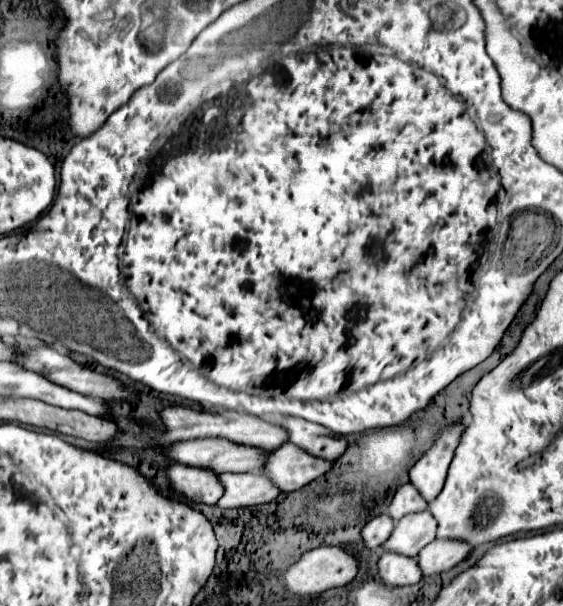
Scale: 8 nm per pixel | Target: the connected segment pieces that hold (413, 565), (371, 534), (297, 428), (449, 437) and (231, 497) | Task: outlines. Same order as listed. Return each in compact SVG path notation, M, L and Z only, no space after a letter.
M382 552L378 560L380 578L388 586L408 586L416 584L422 578L418 558L400 556L398 552Z
M380 514L380 516L372 518L368 522L368 526L362 530L364 544L368 548L372 548L372 550L378 548L378 546L382 546L388 540L388 536L392 534L392 530L394 530L394 520L388 514Z
M286 418L280 426L288 430L290 442L294 442L296 446L304 448L306 452L318 458L336 460L348 448L346 436L336 436L330 430L322 428L320 424L314 424L302 418Z
M458 422L444 428L438 434L432 448L428 448L424 456L410 470L412 484L422 492L422 496L428 502L432 502L432 498L436 498L440 494L440 488L444 486L446 472L462 432L464 432L464 424L458 424Z
M222 474L220 482L224 484L226 492L218 502L220 508L244 508L244 506L258 506L276 500L282 492L276 484L264 474Z

